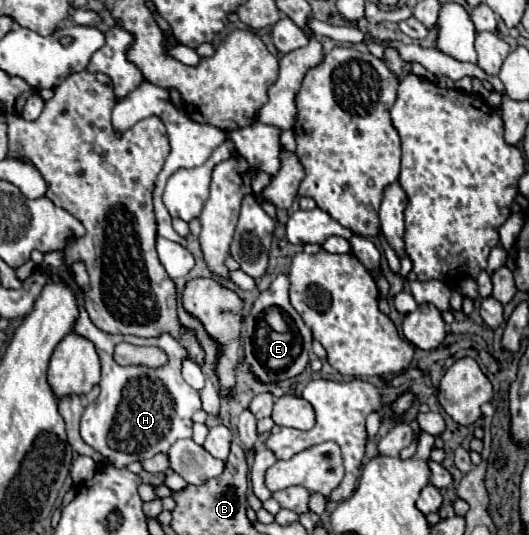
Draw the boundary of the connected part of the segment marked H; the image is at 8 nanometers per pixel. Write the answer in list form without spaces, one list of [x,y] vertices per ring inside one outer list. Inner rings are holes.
[[[79,305],[79,317],[75,319],[73,333],[91,341],[101,361],[101,393],[95,403],[85,407],[81,417],[81,437],[85,443],[103,453],[111,465],[127,467],[131,461],[145,461],[157,453],[165,453],[177,439],[193,435],[193,413],[201,409],[201,397],[191,389],[183,375],[181,363],[187,357],[185,349],[171,337],[161,335],[155,339],[141,339],[133,335],[111,335],[97,329],[83,305]],[[127,341],[131,345],[153,345],[165,351],[167,363],[163,367],[143,365],[119,365],[113,359],[117,343]]]

